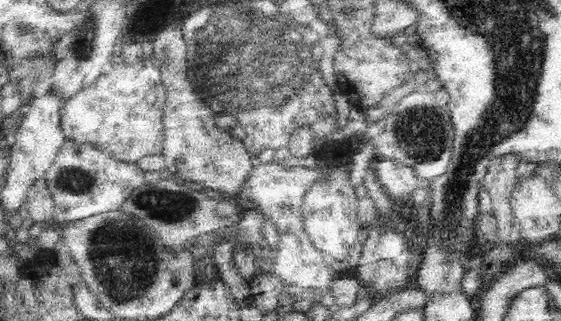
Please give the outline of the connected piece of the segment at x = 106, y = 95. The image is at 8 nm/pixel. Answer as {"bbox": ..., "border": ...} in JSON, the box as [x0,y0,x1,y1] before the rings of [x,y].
{"bbox":[61,56,167,164],"border":[[[147,56],[138,63],[122,63],[105,70],[106,75],[103,73],[92,85],[84,86],[65,101],[61,127],[67,139],[95,145],[115,161],[136,164],[142,157],[162,152],[167,86],[160,77],[156,56]]]}

